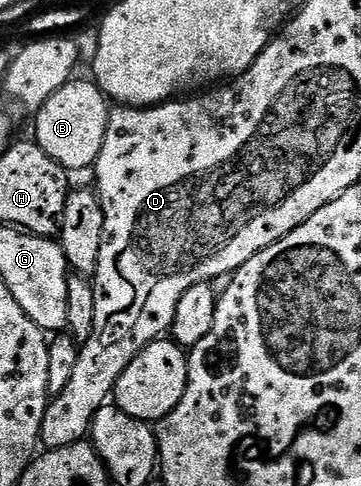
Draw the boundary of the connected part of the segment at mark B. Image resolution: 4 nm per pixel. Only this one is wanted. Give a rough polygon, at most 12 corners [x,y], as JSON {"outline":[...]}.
{"outline":[[93,81],[36,112],[38,146],[67,172],[93,167],[111,107]]}

